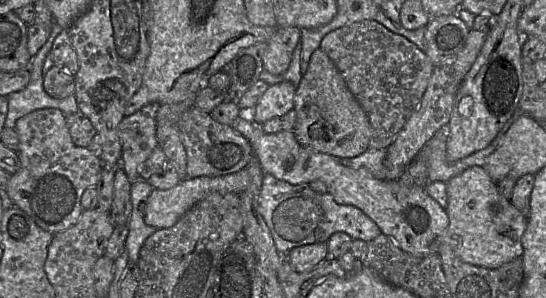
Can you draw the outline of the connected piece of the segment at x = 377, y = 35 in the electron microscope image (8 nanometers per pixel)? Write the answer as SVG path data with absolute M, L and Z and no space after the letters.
M363 20L333 30L323 37L320 47L335 64L347 87L368 116L372 128L369 148L387 149L419 106L434 65L414 43L374 20Z

